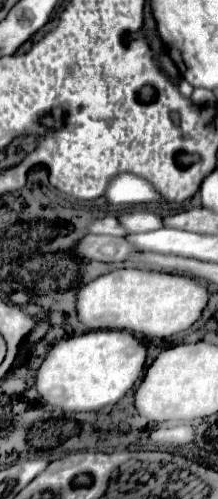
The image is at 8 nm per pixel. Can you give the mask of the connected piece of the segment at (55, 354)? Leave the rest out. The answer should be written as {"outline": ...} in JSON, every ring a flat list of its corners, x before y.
{"outline":[[88,331,58,341,36,371,34,385,46,405,60,409,62,401,62,411,98,411,118,403,142,379,144,361,146,347,126,331]]}

